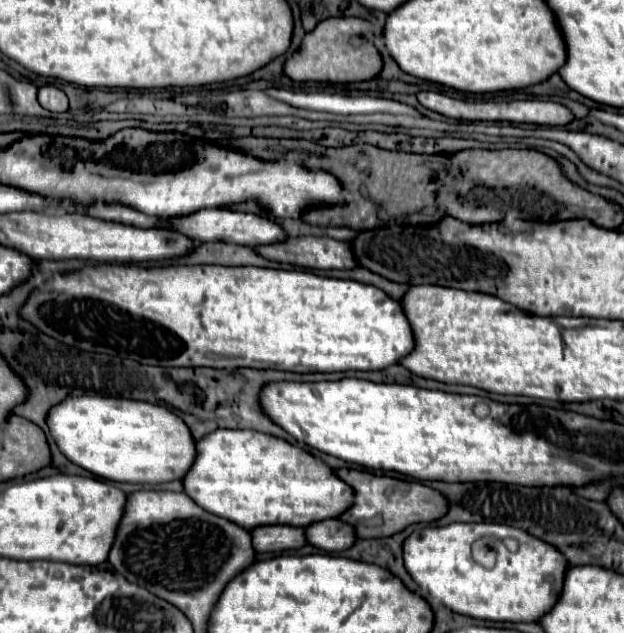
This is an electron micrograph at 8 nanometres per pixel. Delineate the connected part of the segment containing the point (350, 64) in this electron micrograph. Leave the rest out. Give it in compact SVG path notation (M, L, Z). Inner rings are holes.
M333 17L333 19L327 19L327 21L321 21L317 27L315 27L315 31L311 31L311 33L307 33L305 35L305 39L303 39L303 45L301 45L301 51L297 51L287 63L285 63L285 73L293 79L293 81L317 81L317 83L353 83L353 81L369 81L369 79L373 79L373 77L377 77L379 73L381 73L381 69L383 69L383 57L381 57L381 53L377 51L377 47L371 43L371 41L365 41L363 39L363 33L367 33L369 31L369 23L365 21L365 19L353 19L353 17ZM353 37L361 37L361 41L365 41L365 43L361 43L361 45L353 45L351 43L351 39Z

